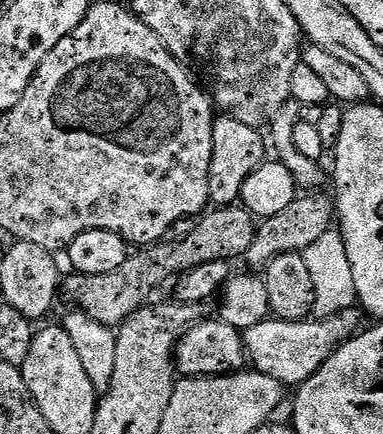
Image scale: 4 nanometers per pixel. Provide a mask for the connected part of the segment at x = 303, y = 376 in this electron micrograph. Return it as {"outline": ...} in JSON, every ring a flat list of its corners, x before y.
{"outline":[[348,311,326,319,268,319,257,323,255,327,242,332,248,362,253,366,254,372,269,375,269,379,277,379,277,382,286,387,301,386,314,377,336,349,356,332,354,315,354,312]]}

